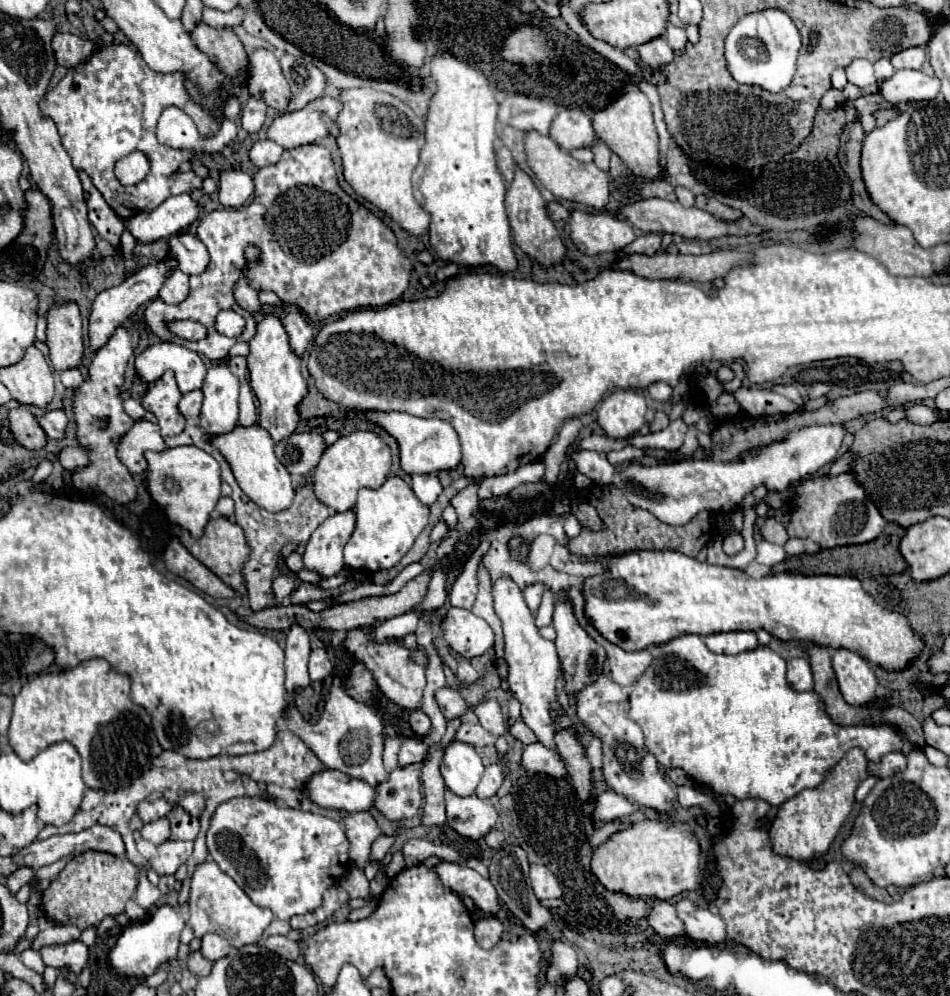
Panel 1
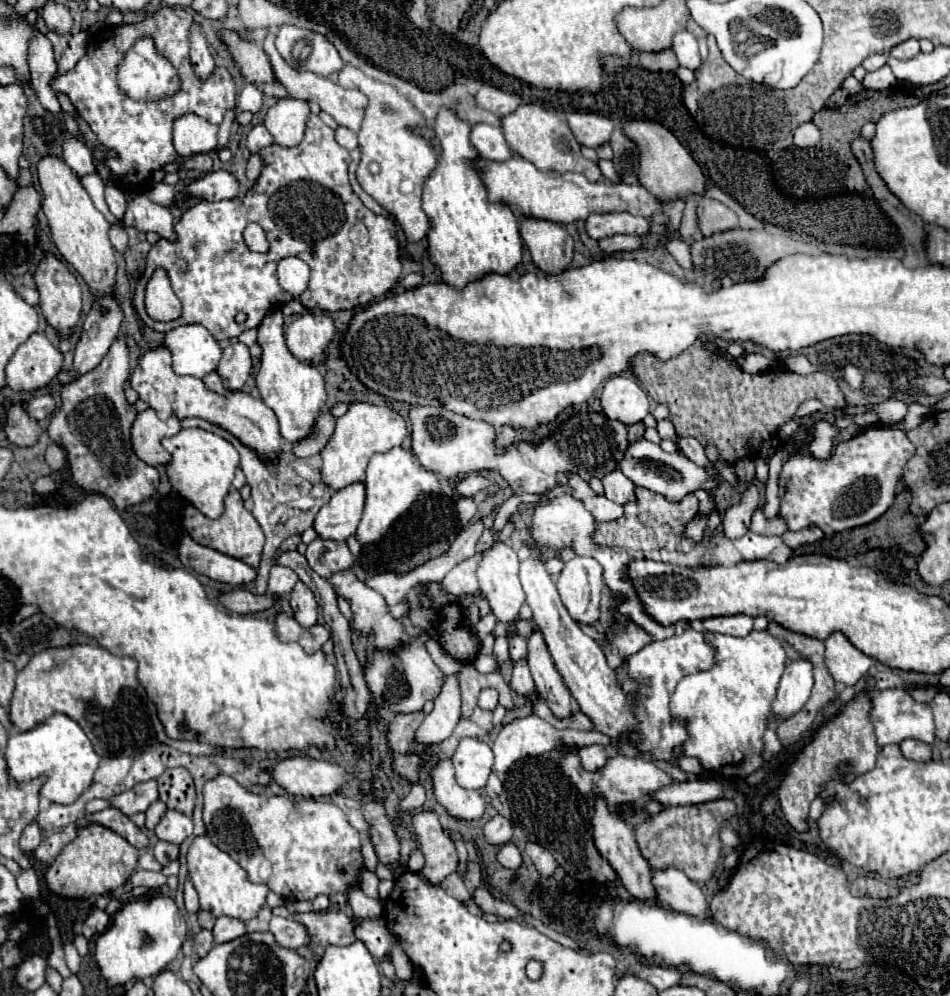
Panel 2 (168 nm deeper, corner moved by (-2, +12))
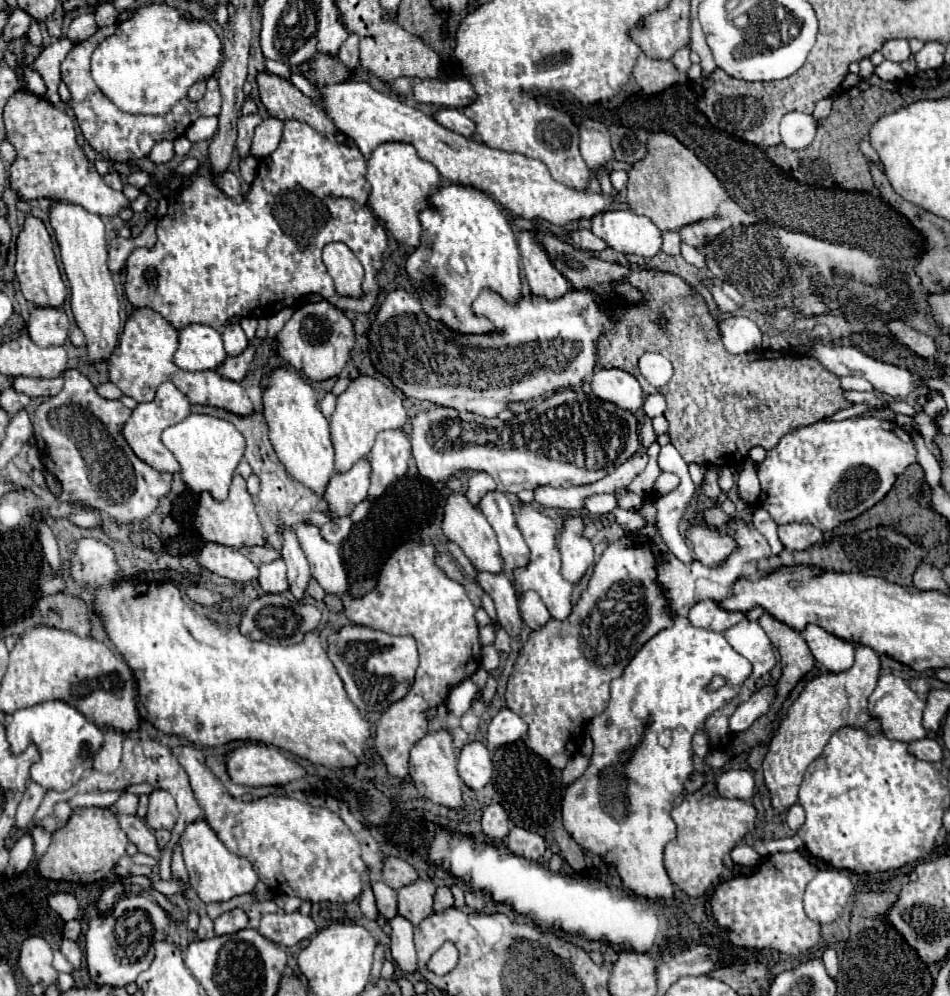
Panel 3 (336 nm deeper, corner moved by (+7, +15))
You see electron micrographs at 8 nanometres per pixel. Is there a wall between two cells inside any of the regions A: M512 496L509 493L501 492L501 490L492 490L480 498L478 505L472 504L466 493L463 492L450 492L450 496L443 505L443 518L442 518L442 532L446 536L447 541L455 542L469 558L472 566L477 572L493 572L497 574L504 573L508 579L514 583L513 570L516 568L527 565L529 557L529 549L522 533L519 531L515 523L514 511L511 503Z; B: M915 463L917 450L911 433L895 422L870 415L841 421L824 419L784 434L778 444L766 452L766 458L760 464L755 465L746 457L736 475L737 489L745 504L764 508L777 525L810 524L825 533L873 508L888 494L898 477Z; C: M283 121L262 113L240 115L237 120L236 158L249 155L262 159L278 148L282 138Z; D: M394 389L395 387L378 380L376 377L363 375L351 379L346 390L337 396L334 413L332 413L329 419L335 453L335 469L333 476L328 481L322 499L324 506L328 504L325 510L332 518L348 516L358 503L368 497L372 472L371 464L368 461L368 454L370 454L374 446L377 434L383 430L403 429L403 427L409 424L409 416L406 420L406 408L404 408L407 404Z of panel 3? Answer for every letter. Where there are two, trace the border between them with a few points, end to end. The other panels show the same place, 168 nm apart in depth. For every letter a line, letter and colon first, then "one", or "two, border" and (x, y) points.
A: two, border (476, 506), (494, 532), (501, 556), (503, 572)
B: two, border (757, 465), (756, 474), (760, 490), (756, 504)
C: two, border (264, 115), (263, 120), (254, 129), (249, 146), (250, 154)
D: two, border (367, 457), (363, 456), (358, 459), (344, 471), (334, 471)

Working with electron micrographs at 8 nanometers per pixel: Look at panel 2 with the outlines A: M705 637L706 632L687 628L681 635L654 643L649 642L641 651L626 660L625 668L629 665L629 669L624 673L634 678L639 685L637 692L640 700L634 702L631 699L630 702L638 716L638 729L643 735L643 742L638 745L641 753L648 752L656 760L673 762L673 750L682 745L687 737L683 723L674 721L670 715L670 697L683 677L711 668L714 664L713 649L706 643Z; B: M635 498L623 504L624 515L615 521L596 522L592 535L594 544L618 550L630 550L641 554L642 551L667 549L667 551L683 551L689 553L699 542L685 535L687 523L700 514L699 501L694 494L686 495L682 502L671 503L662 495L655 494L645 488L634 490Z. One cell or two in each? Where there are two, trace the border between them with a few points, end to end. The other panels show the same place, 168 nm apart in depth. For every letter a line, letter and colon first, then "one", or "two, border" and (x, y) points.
A: one
B: one

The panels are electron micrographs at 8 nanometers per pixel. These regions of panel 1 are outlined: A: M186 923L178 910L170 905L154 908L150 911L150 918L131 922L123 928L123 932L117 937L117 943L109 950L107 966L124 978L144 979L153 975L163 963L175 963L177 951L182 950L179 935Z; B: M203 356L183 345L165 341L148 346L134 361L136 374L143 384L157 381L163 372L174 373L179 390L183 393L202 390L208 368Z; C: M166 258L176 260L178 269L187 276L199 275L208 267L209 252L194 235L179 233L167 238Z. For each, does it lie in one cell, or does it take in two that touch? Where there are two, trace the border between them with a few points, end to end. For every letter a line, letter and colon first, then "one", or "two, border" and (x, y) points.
A: one
B: one
C: one

